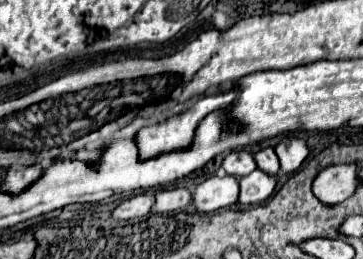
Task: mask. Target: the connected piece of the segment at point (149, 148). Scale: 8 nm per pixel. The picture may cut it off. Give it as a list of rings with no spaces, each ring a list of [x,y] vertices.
[[[224,85],[224,87],[226,87],[226,89],[220,91],[220,93],[208,93],[208,95],[204,95],[202,99],[196,101],[196,105],[194,105],[192,109],[184,111],[182,115],[174,115],[174,117],[170,117],[170,119],[160,121],[160,123],[152,123],[152,125],[142,127],[142,131],[138,131],[138,137],[134,137],[136,147],[138,147],[140,155],[142,155],[142,159],[154,159],[154,157],[158,157],[158,155],[162,155],[162,153],[180,151],[180,149],[190,147],[198,123],[200,123],[208,113],[212,113],[212,111],[218,111],[218,109],[228,111],[228,109],[232,107],[232,103],[236,101],[238,91],[232,89],[230,85]]]

